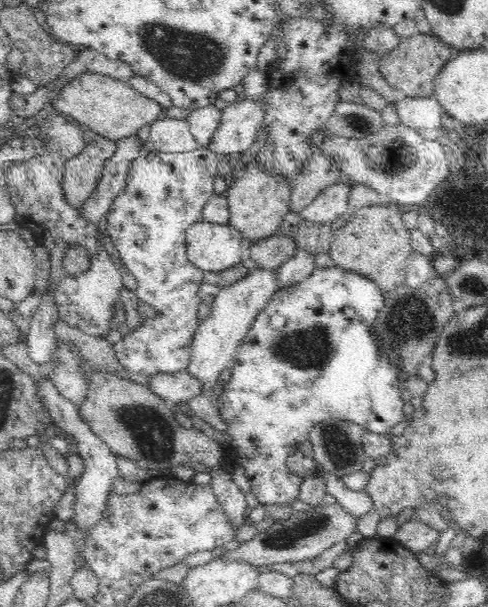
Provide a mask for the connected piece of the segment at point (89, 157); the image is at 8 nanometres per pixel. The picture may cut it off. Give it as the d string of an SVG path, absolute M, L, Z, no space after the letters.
M91 135L85 149L65 163L63 192L71 206L81 209L91 197L105 162L116 152L116 140Z

